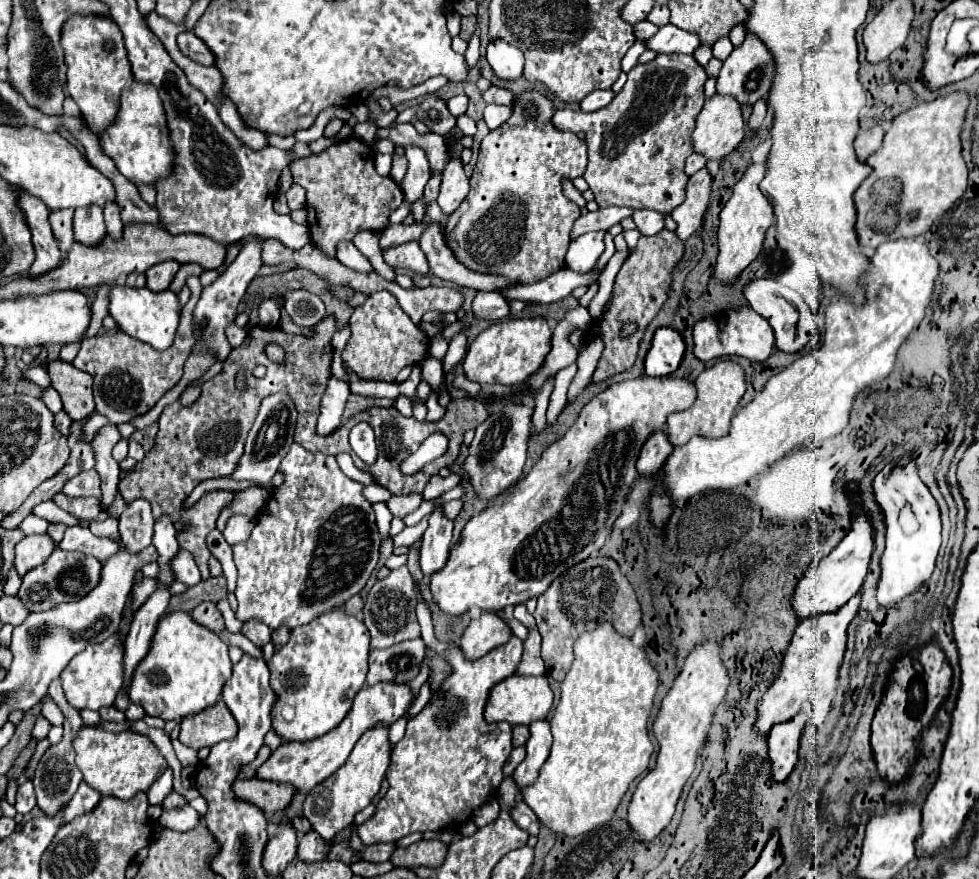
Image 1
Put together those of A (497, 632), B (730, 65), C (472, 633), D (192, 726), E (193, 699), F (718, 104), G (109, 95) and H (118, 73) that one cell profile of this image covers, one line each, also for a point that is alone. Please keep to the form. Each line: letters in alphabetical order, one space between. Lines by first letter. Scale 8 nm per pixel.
A C
B
D
E
F
G H

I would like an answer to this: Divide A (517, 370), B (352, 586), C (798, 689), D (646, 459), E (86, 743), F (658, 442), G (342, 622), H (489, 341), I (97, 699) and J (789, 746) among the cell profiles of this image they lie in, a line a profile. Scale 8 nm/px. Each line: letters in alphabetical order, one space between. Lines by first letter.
A H
B
C
D F
E
G
I
J

